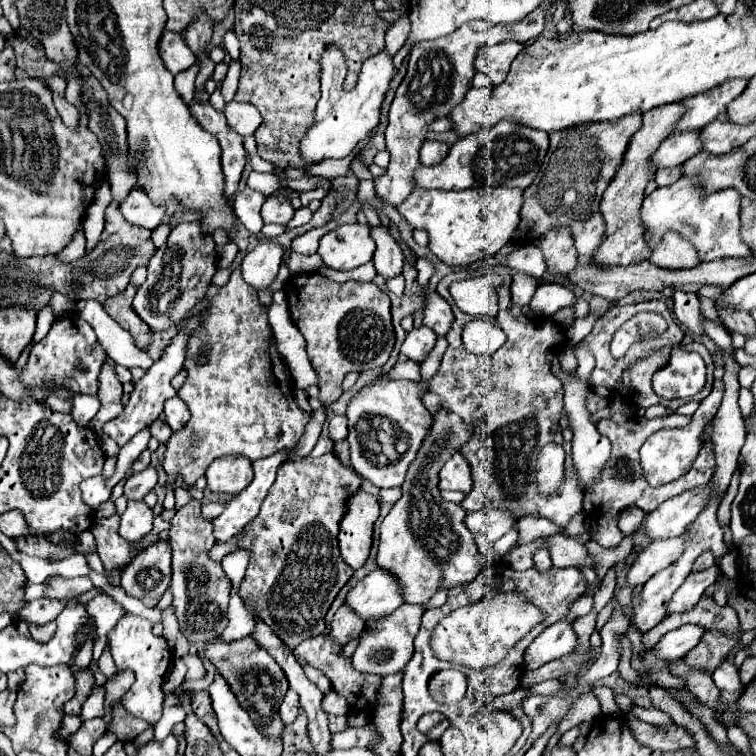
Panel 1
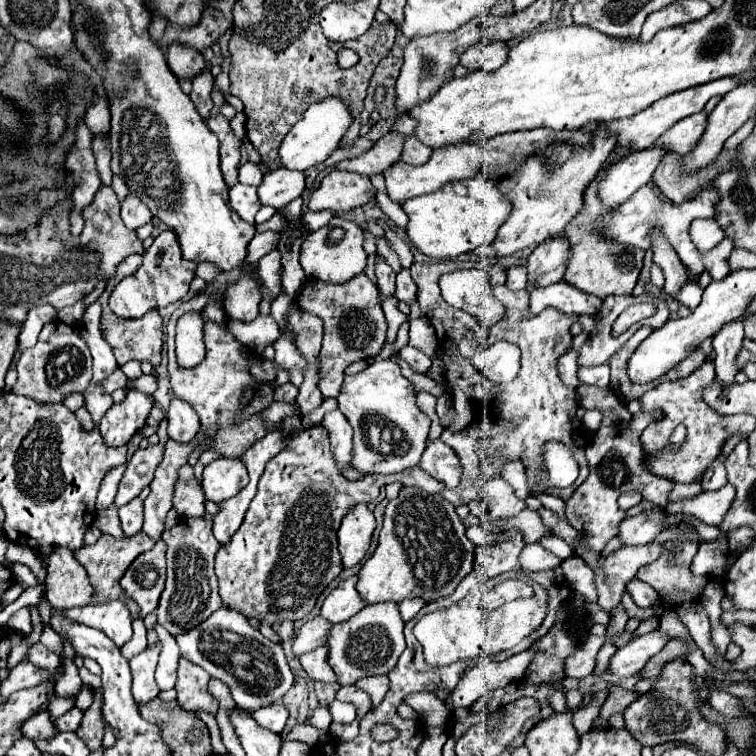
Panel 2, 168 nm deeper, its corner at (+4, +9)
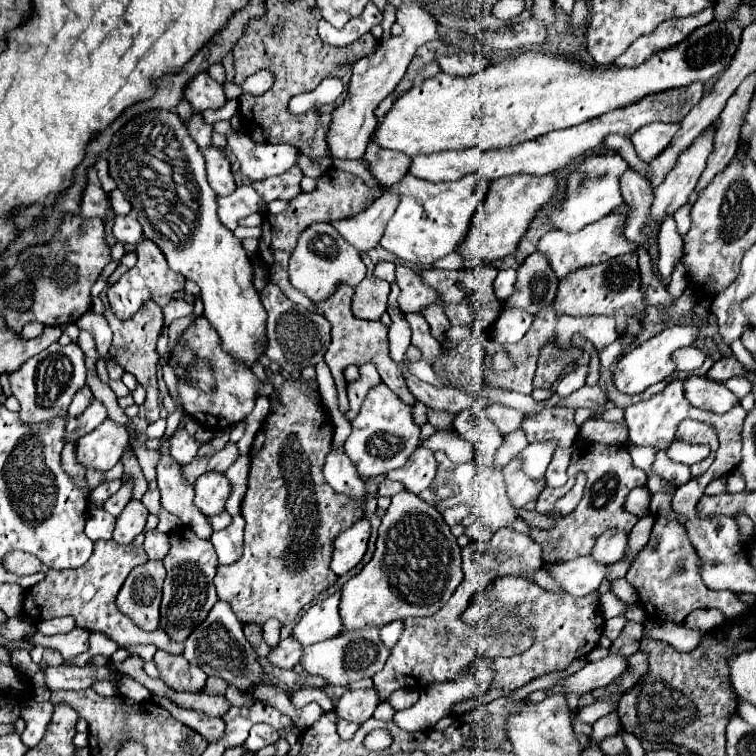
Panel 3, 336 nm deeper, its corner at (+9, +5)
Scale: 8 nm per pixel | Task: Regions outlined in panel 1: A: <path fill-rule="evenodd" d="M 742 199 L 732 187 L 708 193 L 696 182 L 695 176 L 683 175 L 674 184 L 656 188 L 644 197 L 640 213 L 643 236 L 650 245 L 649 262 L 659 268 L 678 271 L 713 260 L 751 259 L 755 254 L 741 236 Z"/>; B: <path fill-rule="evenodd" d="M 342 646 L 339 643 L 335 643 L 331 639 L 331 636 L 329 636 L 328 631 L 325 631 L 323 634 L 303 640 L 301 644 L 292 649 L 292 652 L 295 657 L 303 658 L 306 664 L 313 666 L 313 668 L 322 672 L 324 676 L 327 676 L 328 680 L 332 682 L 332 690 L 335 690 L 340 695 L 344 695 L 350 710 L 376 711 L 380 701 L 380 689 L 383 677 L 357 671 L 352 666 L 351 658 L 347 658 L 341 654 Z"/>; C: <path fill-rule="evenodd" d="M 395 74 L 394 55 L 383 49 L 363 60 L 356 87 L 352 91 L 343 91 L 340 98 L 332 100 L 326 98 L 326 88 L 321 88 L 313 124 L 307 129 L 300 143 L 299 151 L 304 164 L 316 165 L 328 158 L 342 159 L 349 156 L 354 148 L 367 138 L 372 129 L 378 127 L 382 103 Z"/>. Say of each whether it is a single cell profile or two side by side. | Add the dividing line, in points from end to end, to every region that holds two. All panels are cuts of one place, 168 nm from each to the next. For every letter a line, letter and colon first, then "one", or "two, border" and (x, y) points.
A: two, border (650, 246), (668, 230), (675, 230), (691, 244), (701, 261)
B: one
C: one

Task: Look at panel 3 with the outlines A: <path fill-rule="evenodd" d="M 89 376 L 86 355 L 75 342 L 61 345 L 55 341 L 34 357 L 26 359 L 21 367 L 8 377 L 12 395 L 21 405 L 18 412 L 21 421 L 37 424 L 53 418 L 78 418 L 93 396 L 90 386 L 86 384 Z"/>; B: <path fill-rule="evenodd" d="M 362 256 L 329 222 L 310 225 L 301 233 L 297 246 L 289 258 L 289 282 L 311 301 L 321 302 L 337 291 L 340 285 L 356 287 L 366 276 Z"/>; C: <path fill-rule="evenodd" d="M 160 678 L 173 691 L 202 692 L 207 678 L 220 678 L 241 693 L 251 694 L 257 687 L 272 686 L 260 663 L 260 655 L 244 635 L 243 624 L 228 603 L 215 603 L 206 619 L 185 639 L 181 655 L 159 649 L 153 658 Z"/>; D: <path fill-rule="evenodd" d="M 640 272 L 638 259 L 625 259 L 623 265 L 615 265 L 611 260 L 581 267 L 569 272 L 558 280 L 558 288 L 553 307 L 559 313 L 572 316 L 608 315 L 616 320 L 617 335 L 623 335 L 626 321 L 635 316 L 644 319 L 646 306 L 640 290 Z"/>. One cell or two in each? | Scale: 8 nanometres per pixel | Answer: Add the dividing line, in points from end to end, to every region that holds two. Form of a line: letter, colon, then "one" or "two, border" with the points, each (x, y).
A: two, border (87, 385), (82, 387), (72, 397), (65, 413), (66, 416)
B: one
C: two, border (182, 654), (184, 658), (193, 665), (198, 666), (208, 677)
D: one

